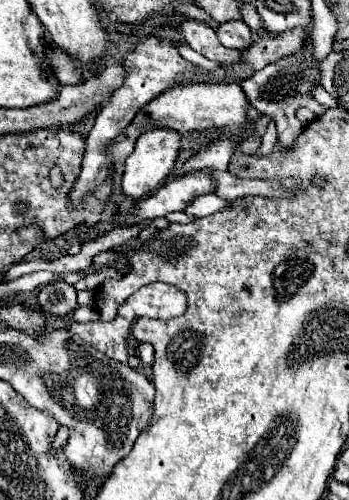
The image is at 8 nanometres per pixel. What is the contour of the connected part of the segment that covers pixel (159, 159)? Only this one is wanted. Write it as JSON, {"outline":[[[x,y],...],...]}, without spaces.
{"outline":[[[162,128],[149,130],[140,135],[132,155],[128,155],[128,159],[126,159],[126,169],[122,175],[124,195],[138,201],[138,199],[146,197],[148,193],[152,193],[172,171],[180,150],[181,136],[176,131]]]}

